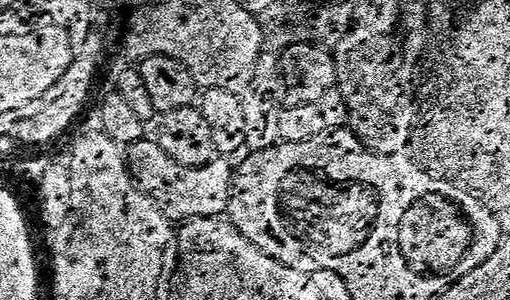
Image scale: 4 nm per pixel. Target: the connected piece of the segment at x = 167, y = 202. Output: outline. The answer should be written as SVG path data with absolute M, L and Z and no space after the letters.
M146 138L124 149L129 162L129 174L138 188L145 192L163 210L168 220L184 222L199 218L221 218L229 211L229 194L233 190L234 165L225 158L215 158L209 164L196 168L175 162L164 152L156 139Z

